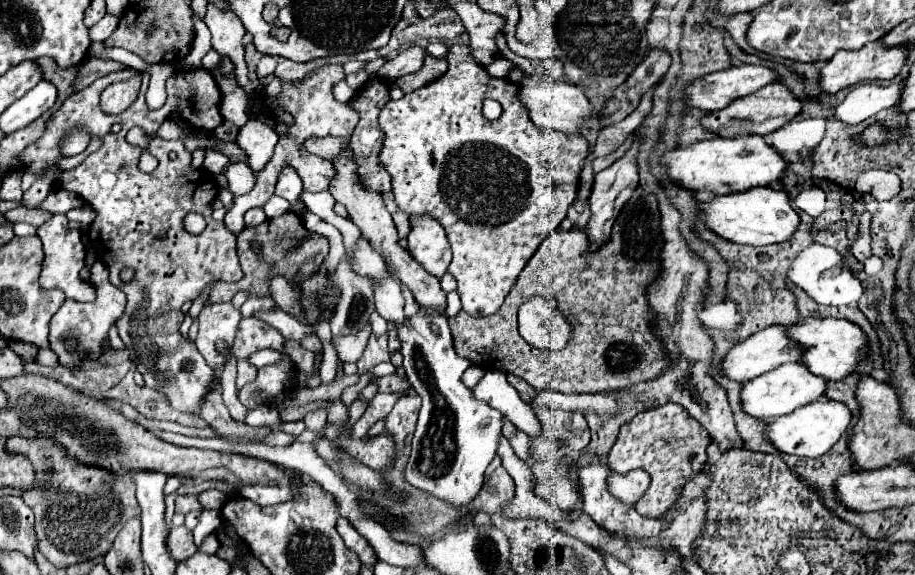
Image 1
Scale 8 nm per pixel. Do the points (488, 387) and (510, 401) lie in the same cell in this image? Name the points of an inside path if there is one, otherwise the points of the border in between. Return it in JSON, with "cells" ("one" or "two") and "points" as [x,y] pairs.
{"cells":"one","points":[[499,392]]}

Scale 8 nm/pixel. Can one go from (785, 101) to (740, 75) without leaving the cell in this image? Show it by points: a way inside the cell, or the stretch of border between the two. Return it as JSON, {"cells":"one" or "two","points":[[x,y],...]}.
{"cells":"two","points":[[710,112],[727,108],[729,104],[732,104],[739,98],[749,96],[749,94],[764,88],[767,84],[774,84],[780,81]]}

